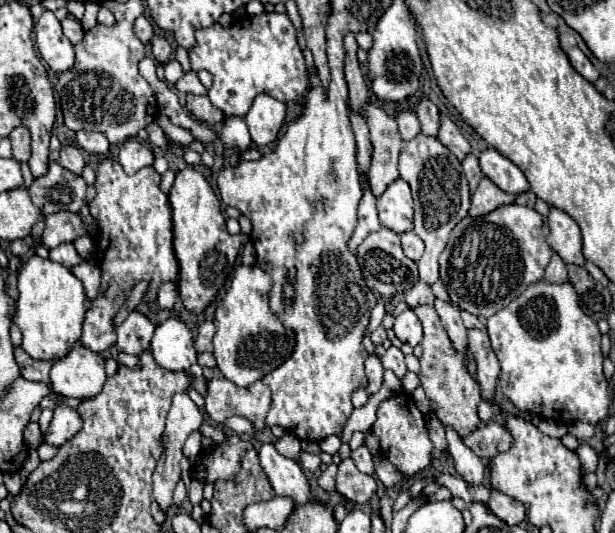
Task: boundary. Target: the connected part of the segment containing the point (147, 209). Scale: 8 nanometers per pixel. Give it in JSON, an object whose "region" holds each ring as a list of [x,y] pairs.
{"region":[[[103,159],[97,169],[97,197],[89,203],[91,217],[95,221],[95,235],[99,241],[99,267],[101,267],[101,287],[99,295],[91,301],[91,307],[87,311],[85,323],[83,323],[83,337],[81,343],[87,345],[91,351],[101,353],[115,345],[115,315],[119,313],[121,305],[129,297],[131,289],[139,281],[147,281],[149,287],[143,293],[145,303],[155,303],[159,287],[163,283],[177,283],[179,279],[179,263],[173,251],[173,227],[171,227],[171,205],[167,195],[161,191],[161,175],[153,167],[143,167],[135,175],[127,175],[119,161],[115,159]]]}

